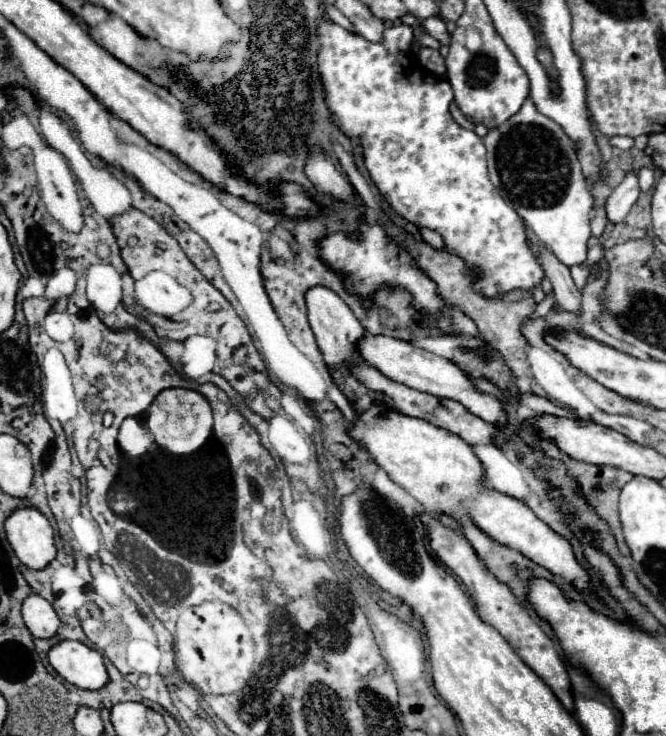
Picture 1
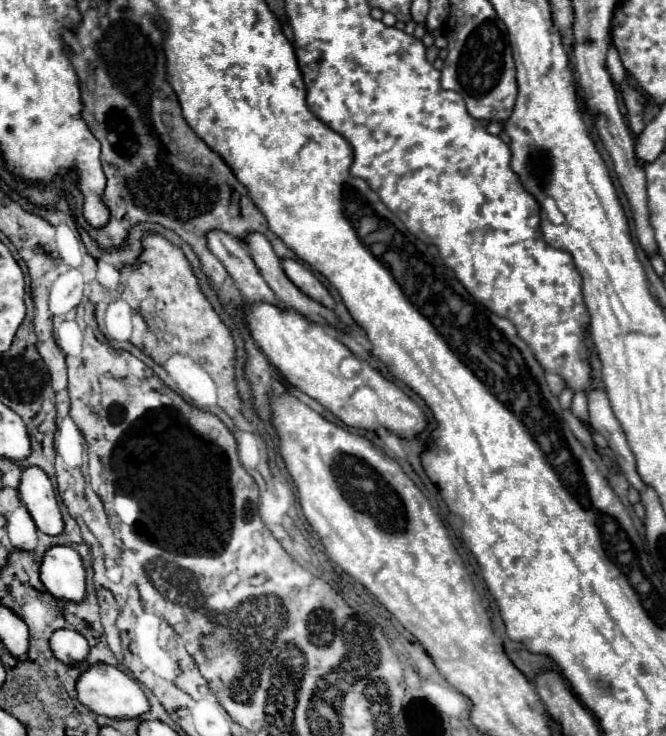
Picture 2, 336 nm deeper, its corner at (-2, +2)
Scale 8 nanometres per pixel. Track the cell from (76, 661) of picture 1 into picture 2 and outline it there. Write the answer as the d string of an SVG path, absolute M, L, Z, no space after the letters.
M99 664L91 666L87 672L83 672L79 676L77 694L79 694L79 702L83 706L87 706L91 712L113 718L113 720L139 718L151 710L149 700L147 700L145 692L141 690L141 686L115 666L99 666Z

